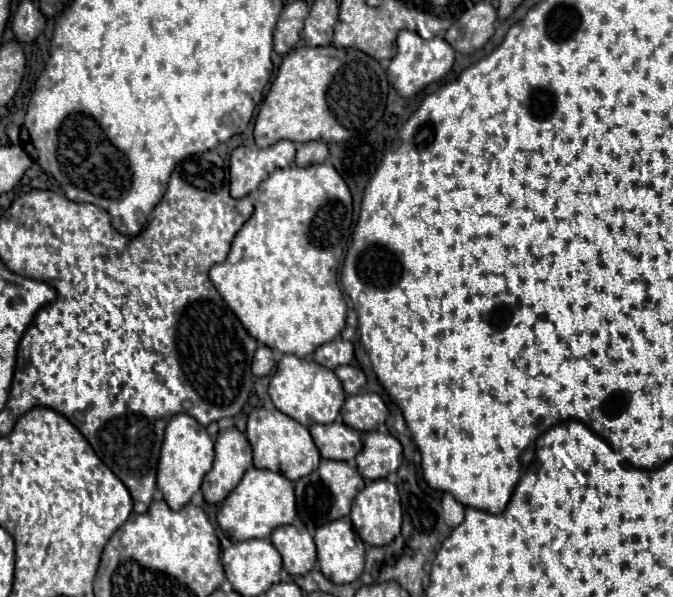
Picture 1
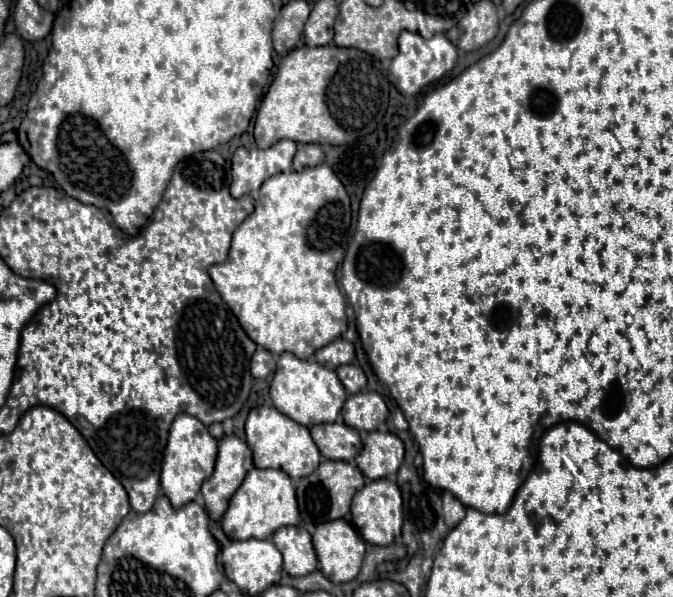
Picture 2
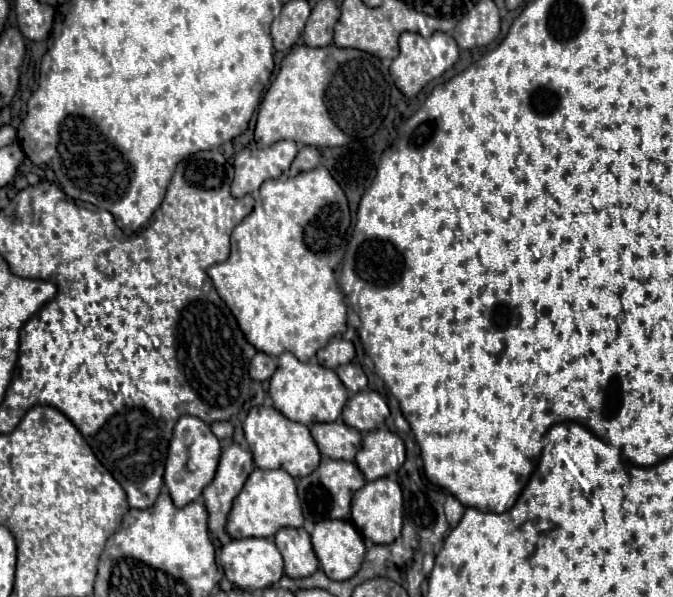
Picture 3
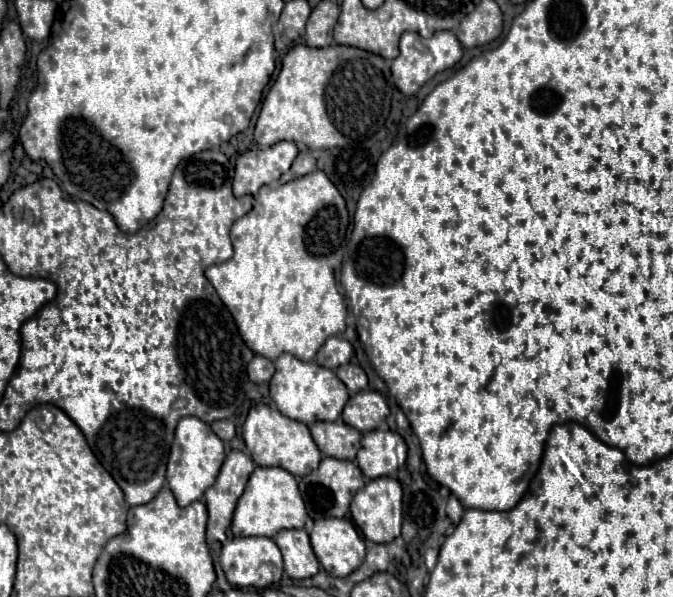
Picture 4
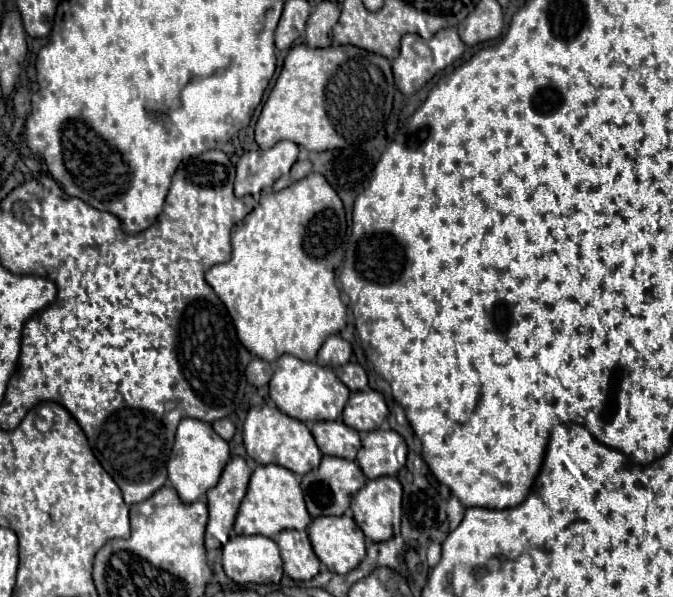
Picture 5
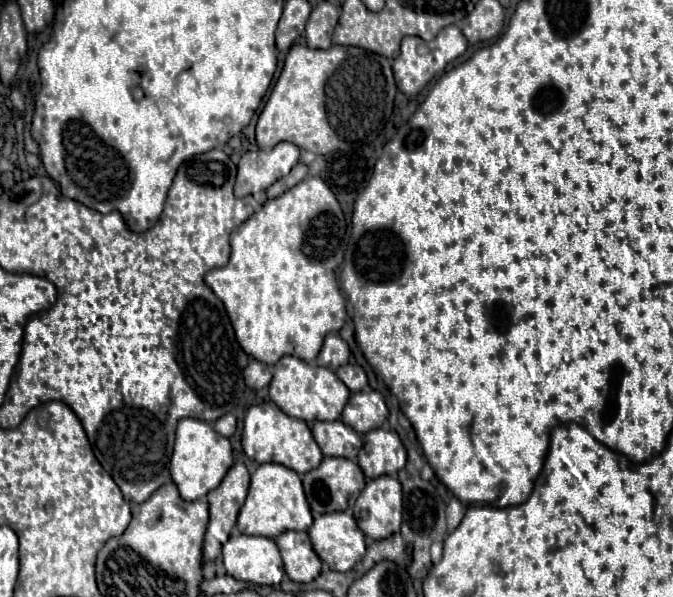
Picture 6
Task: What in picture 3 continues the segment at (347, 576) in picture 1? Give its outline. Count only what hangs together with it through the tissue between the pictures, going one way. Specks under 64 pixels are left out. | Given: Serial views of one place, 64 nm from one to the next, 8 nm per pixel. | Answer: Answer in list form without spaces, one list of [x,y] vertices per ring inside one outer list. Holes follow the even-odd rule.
[[[320,520],[310,536],[318,562],[328,578],[348,580],[360,570],[366,547],[350,520]]]

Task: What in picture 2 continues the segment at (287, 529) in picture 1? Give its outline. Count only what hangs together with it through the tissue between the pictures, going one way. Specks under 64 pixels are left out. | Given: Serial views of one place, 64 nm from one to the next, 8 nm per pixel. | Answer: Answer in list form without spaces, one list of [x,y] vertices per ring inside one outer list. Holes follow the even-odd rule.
[[[284,526],[272,540],[282,554],[284,570],[290,576],[306,576],[316,570],[318,558],[312,548],[312,538],[304,526]]]

